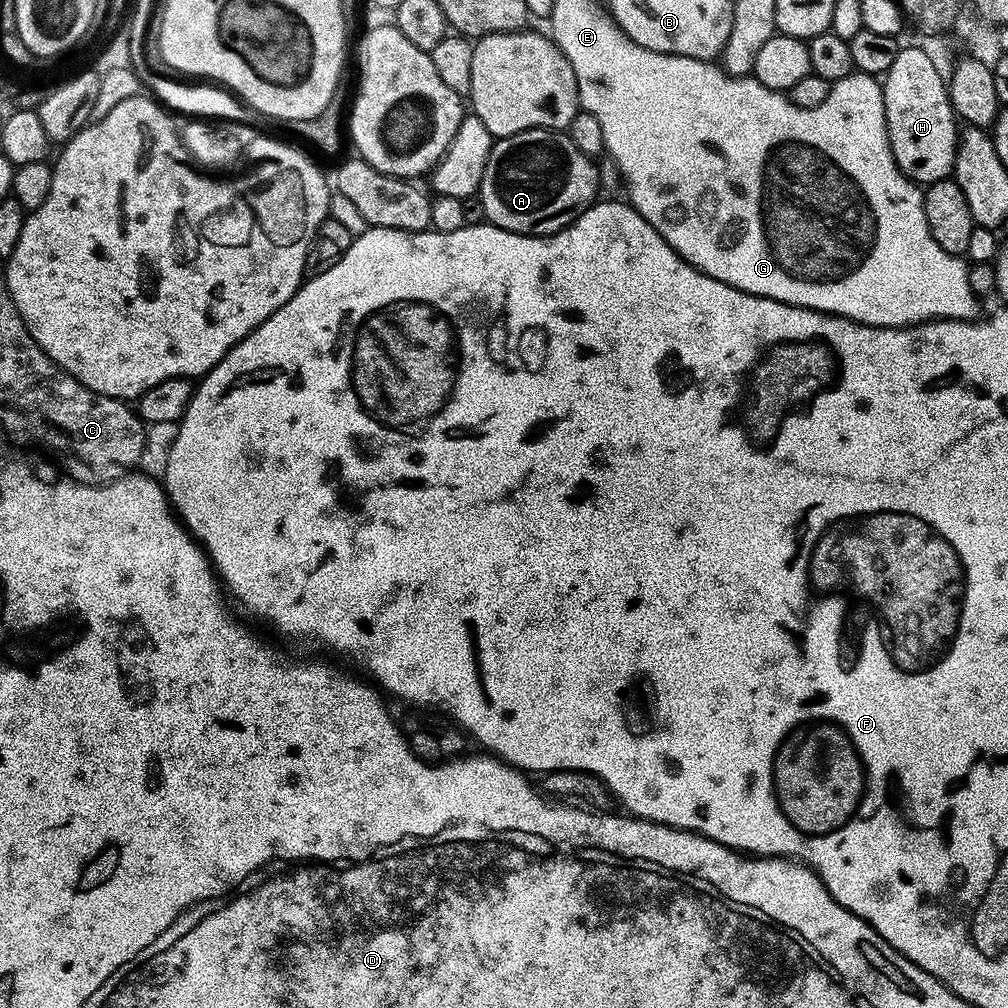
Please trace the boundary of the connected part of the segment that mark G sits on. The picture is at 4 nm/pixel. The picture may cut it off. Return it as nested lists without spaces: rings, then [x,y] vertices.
[[[621,35],[616,40],[611,40],[612,52],[608,56],[600,56],[600,64],[586,62],[580,64],[580,69],[576,71],[576,83],[578,85],[578,96],[581,101],[586,103],[587,111],[593,112],[598,118],[598,122],[604,131],[604,147],[607,155],[615,162],[619,171],[628,179],[628,192],[630,203],[641,216],[649,220],[658,230],[658,234],[675,252],[690,264],[696,265],[700,271],[705,272],[707,276],[713,276],[715,280],[720,280],[723,284],[729,284],[732,288],[737,288],[740,292],[748,292],[752,296],[765,296],[767,300],[777,300],[783,304],[798,304],[810,310],[839,316],[845,320],[850,320],[854,324],[863,324],[869,328],[877,330],[887,330],[889,328],[911,328],[927,324],[934,320],[967,320],[975,321],[980,312],[980,300],[972,293],[972,284],[968,281],[969,265],[959,256],[951,256],[949,252],[944,252],[938,242],[930,234],[930,226],[926,222],[924,213],[924,194],[915,183],[910,182],[909,177],[905,176],[899,168],[896,167],[896,160],[892,156],[892,146],[888,142],[888,118],[884,114],[884,89],[881,81],[877,77],[867,74],[853,74],[844,77],[842,80],[835,81],[834,91],[828,96],[824,103],[817,108],[800,108],[793,106],[785,100],[781,93],[772,91],[771,88],[764,88],[760,81],[755,78],[729,78],[719,67],[713,66],[707,60],[696,60],[693,56],[677,56],[667,52],[652,52],[649,48],[641,48],[639,44],[628,39],[627,36]]]

